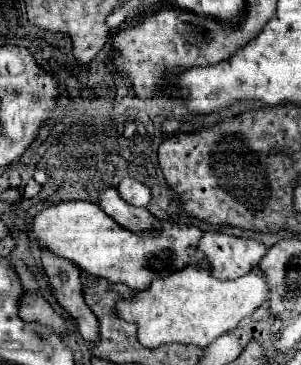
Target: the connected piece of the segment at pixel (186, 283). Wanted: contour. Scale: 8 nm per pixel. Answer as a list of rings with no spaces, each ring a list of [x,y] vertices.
[[[204,262],[188,264],[186,268],[152,282],[144,292],[136,292],[130,300],[116,304],[116,314],[138,326],[138,342],[146,348],[178,342],[206,348],[218,336],[232,332],[242,318],[250,316],[266,300],[266,278],[246,274],[236,280],[218,280],[210,274]]]

